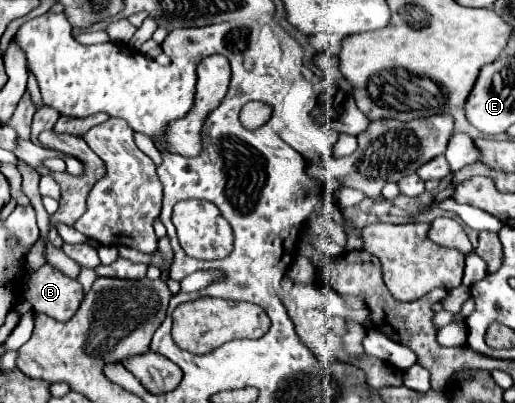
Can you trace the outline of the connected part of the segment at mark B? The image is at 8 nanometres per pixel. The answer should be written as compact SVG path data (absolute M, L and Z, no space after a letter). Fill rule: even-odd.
M44 264L30 272L23 281L23 297L40 314L48 314L58 322L70 320L82 304L84 290L74 278L64 276L52 264Z

